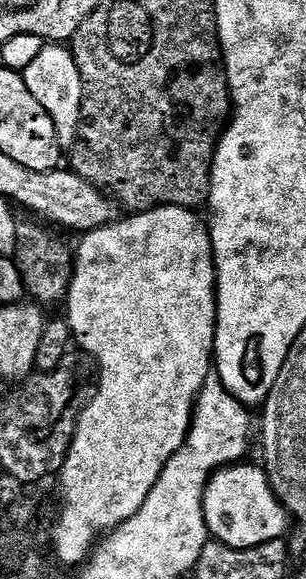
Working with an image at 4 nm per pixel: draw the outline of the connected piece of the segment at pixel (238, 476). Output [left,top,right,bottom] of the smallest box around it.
[204,462,290,548]

